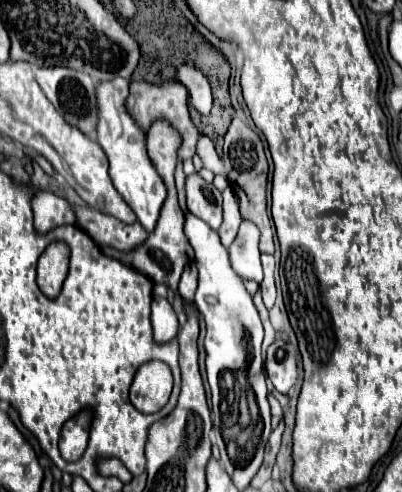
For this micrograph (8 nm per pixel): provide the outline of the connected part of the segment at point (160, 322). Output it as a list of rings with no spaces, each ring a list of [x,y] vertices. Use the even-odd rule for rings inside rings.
[[[155,296],[151,308],[151,322],[153,322],[153,336],[157,342],[169,342],[179,332],[179,320],[167,298]]]

